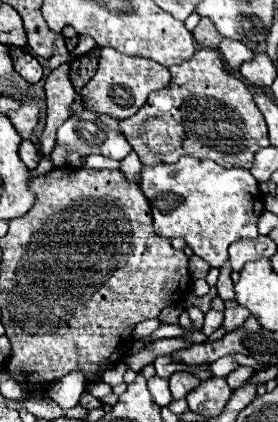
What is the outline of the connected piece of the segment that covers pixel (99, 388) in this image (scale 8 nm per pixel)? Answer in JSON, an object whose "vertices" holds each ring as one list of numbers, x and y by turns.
{"vertices":[[97,380,95,384,89,384,89,388,85,388,85,392,89,392,95,398,103,398,103,396,107,396,111,392,111,386,107,386,105,382]]}

